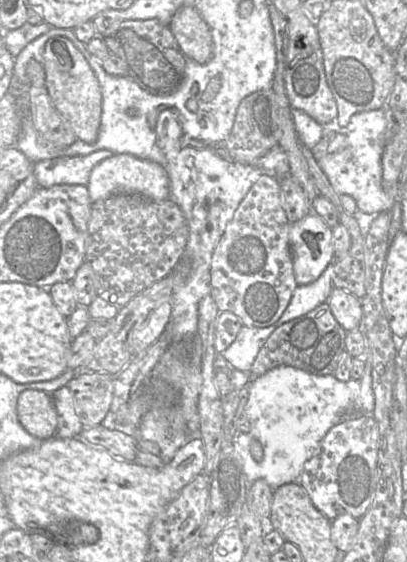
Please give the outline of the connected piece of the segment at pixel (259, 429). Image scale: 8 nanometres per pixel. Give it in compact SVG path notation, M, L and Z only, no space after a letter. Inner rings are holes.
M367 361L362 377L359 380L350 379L347 382L339 381L333 375L313 375L289 366L276 367L252 380L249 373L230 369L229 379L234 389L247 387L249 390L243 415L250 423L250 431L245 434L240 433L233 440L243 472L250 485L257 479L264 479L273 490L284 484L298 482L305 463L332 427L351 417L372 415L375 405L372 367ZM252 440L257 440L262 446L263 459L261 462L256 462L250 453Z

